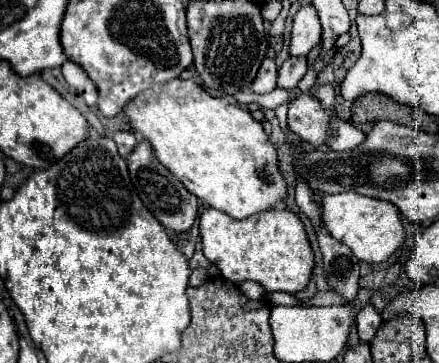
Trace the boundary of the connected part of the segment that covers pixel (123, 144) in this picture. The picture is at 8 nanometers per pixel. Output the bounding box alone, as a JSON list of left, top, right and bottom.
[112,131,136,159]

